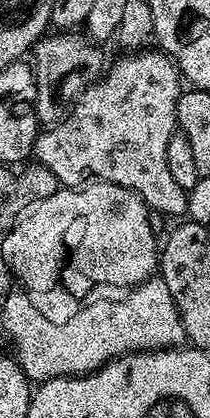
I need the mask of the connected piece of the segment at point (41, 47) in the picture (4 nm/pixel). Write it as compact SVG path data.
M51 32L39 39L33 47L35 62L33 69L35 72L35 83L37 84L37 100L35 101L35 111L40 127L57 126L71 112L71 107L79 101L80 94L87 87L98 82L105 73L105 61L98 45L93 44L90 37L79 32Z

